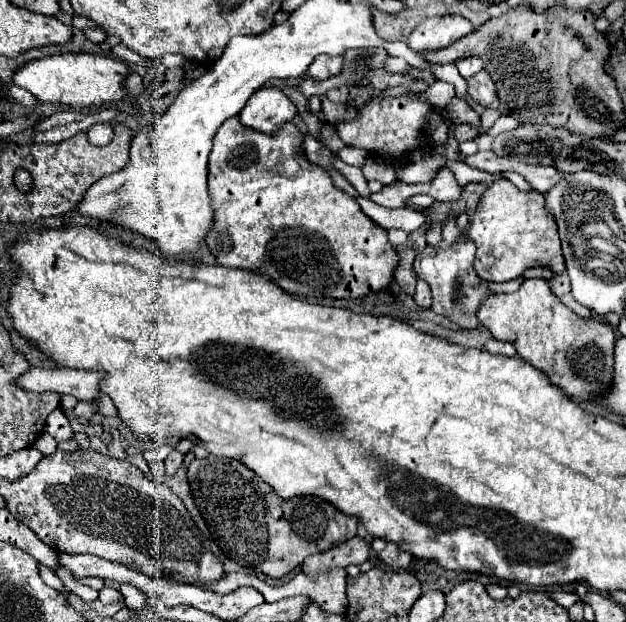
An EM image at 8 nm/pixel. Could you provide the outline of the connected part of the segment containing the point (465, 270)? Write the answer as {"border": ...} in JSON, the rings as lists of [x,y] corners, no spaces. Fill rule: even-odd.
{"border":[[[461,234],[461,238],[447,250],[435,252],[435,250],[427,248],[427,250],[423,250],[423,254],[419,254],[415,258],[417,276],[421,280],[425,280],[433,292],[431,310],[435,314],[441,314],[441,310],[443,310],[451,322],[455,322],[459,328],[467,328],[467,330],[477,328],[475,310],[477,310],[479,302],[491,294],[491,290],[487,290],[483,280],[473,270],[473,256],[475,256],[475,244],[465,240],[465,236]]]}

